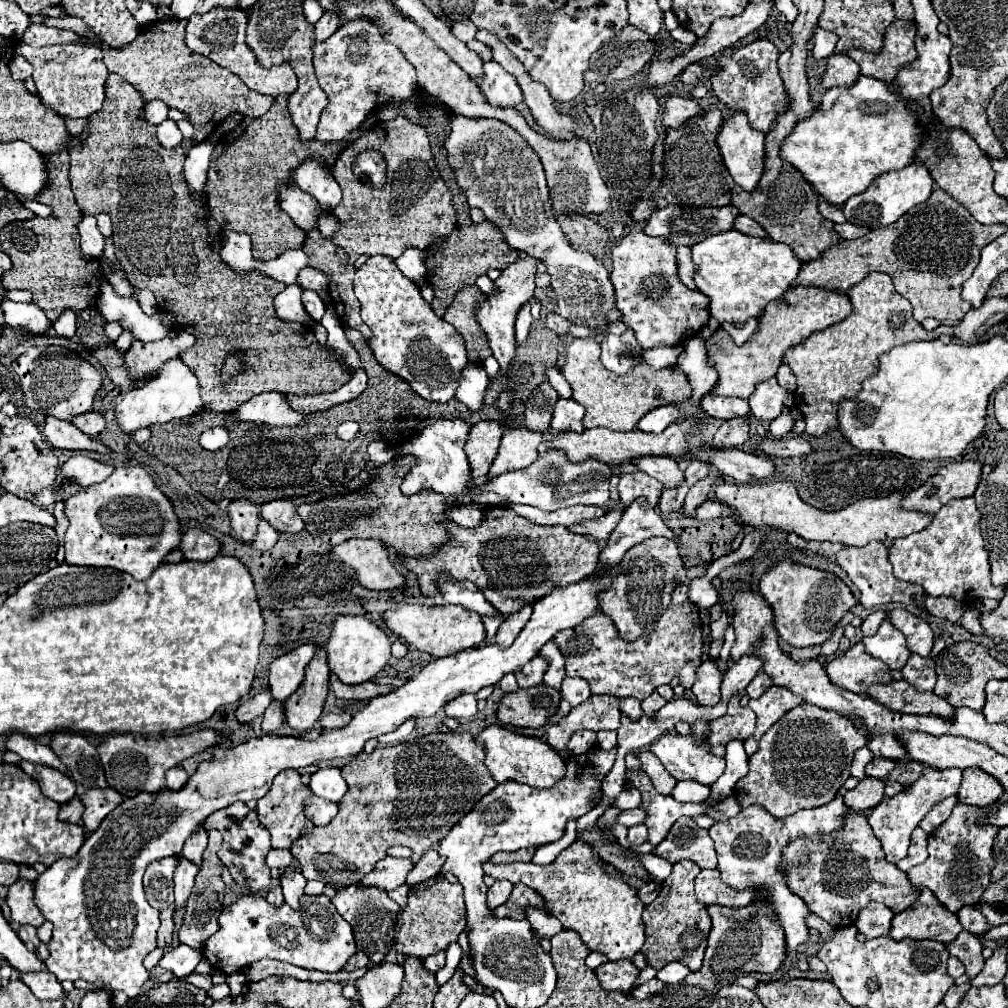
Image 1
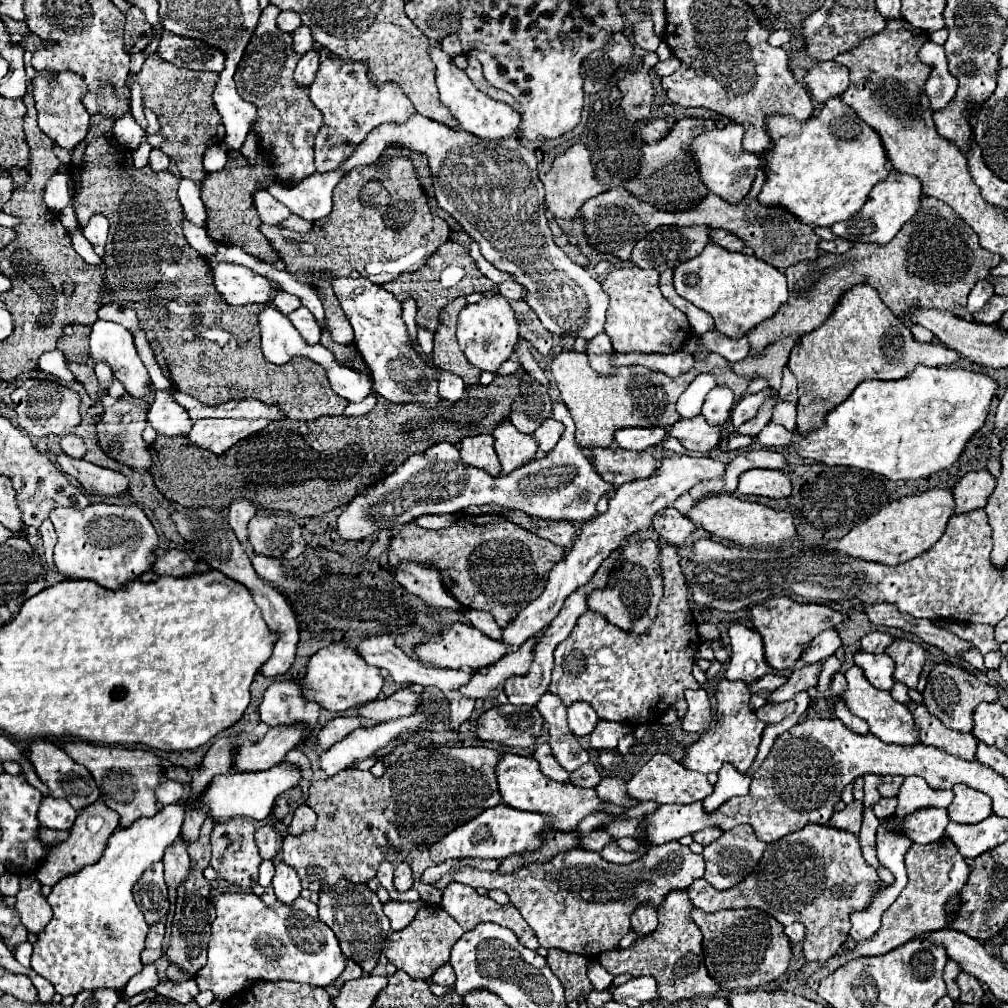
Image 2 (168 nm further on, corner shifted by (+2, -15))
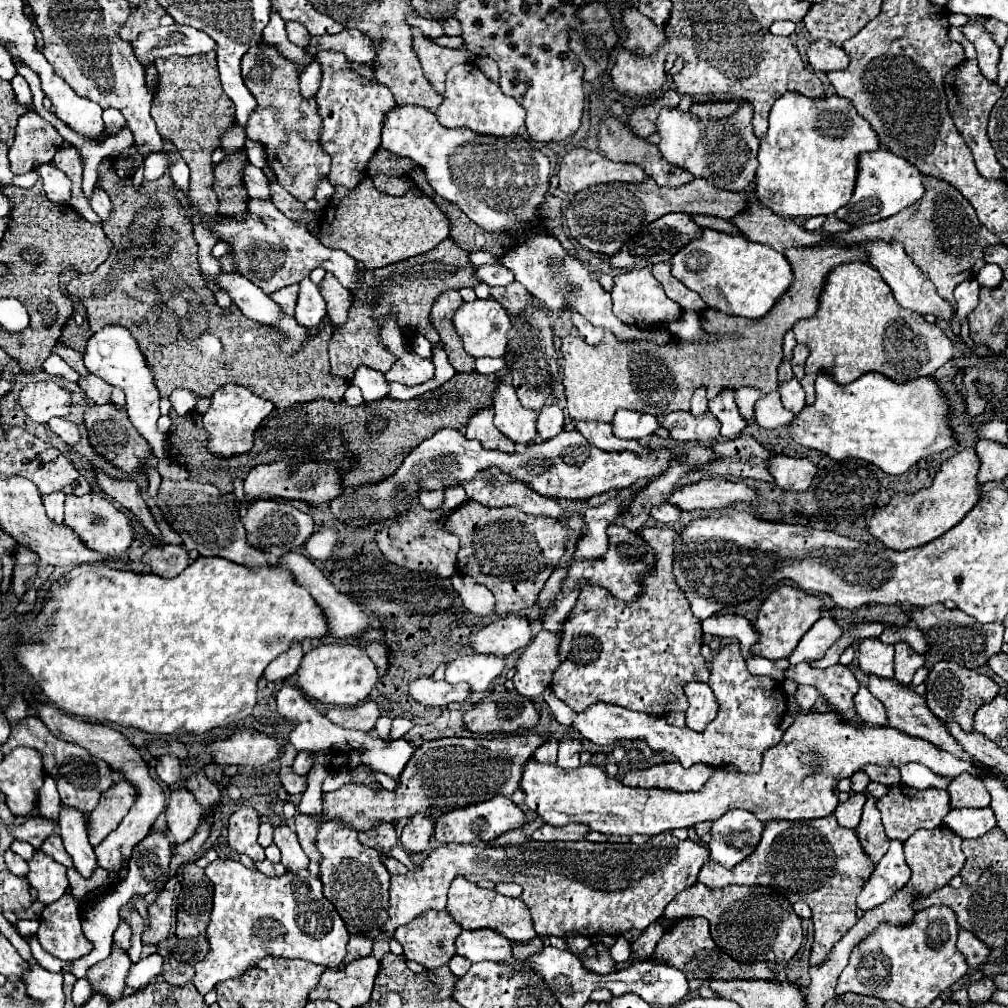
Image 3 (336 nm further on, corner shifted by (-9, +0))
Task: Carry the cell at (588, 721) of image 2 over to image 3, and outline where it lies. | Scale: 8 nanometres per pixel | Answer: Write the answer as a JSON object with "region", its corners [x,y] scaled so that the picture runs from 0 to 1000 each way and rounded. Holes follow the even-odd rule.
{"region":[[[719,640],[707,654],[703,682],[707,684],[713,695],[711,711],[701,719],[699,725],[688,725],[684,721],[666,721],[658,711],[648,711],[642,707],[624,705],[612,699],[604,699],[600,695],[592,695],[576,705],[568,721],[584,735],[592,739],[606,739],[618,733],[640,733],[648,745],[662,745],[668,751],[684,761],[688,757],[701,757],[707,761],[713,759],[729,759],[735,767],[751,767],[755,763],[757,747],[775,735],[777,725],[773,717],[781,703],[779,686],[775,678],[765,672],[749,672],[741,666],[739,654],[735,652],[733,640]]]}

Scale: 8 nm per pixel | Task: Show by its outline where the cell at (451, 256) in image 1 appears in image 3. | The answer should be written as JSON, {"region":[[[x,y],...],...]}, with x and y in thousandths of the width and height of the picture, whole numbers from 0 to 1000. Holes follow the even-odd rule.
{"region":[[[443,235],[428,249],[372,267],[372,269],[360,269],[358,275],[362,277],[362,287],[358,291],[350,293],[350,303],[346,309],[346,316],[338,326],[332,326],[328,338],[326,338],[326,354],[328,354],[328,370],[348,376],[350,368],[356,362],[366,362],[370,366],[376,366],[382,370],[392,354],[376,340],[374,326],[378,324],[378,314],[386,307],[394,307],[394,316],[398,318],[398,324],[402,326],[402,334],[410,334],[410,324],[416,330],[422,330],[430,342],[436,338],[434,326],[428,318],[428,305],[430,299],[439,293],[445,287],[457,287],[457,285],[471,285],[477,279],[473,277],[473,265],[465,259],[465,249],[457,247],[457,243]]]}

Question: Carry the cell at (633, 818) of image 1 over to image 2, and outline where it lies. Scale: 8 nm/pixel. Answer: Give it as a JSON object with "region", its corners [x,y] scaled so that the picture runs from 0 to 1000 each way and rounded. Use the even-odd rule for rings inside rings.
{"region":[[[589,823],[585,827],[575,829],[575,841],[577,843],[587,843],[587,845],[595,845],[603,835],[605,835],[605,827],[599,823]]]}

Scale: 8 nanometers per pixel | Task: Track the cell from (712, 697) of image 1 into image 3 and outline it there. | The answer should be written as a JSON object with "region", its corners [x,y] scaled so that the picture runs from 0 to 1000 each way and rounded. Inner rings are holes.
{"region":[[[684,678],[680,680],[680,688],[684,691],[684,705],[682,709],[682,721],[689,725],[697,725],[711,709],[711,693],[701,678]]]}

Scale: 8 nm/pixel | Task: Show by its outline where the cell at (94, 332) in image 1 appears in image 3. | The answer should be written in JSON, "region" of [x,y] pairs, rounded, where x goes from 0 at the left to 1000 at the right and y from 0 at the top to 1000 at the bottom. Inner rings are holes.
{"region":[[[76,297],[74,301],[74,311],[66,316],[64,324],[63,324],[63,330],[61,330],[61,340],[70,344],[70,346],[78,346],[80,350],[84,348],[84,342],[88,338],[88,334],[92,332],[90,328],[90,322],[86,318],[86,311],[84,311],[84,305],[80,303],[80,299]]]}

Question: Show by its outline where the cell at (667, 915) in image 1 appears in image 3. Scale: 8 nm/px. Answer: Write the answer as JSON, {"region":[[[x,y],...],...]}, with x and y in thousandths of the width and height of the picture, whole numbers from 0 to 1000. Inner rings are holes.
{"region":[[[678,910],[674,912],[652,936],[646,953],[656,953],[672,959],[680,965],[684,973],[684,983],[691,983],[697,975],[705,975],[707,971],[767,971],[767,963],[761,959],[761,955],[749,955],[749,957],[733,957],[719,945],[711,941],[711,938],[705,932],[703,926],[703,914],[699,910]]]}

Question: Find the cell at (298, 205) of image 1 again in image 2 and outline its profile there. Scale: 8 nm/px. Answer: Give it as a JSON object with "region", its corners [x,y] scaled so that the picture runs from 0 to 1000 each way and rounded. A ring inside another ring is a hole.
{"region":[[[264,188],[252,190],[252,206],[262,222],[276,224],[280,218],[288,214],[288,208],[280,200],[276,200],[272,194],[268,194]]]}

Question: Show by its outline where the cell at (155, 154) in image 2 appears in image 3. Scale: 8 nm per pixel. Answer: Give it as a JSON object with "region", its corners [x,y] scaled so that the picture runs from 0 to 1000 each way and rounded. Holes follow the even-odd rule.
{"region":[[[156,150],[152,154],[146,154],[144,156],[144,178],[152,180],[152,178],[158,178],[162,172],[166,172],[172,160],[170,156],[172,154],[168,150]]]}

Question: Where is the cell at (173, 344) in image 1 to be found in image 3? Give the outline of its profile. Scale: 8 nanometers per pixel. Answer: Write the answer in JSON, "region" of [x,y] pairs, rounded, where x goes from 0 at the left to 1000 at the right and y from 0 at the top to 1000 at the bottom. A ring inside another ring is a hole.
{"region":[[[104,400],[104,402],[90,402],[84,408],[84,422],[88,426],[88,438],[90,441],[104,451],[112,461],[120,463],[122,467],[134,467],[140,463],[146,463],[154,451],[146,439],[146,436],[142,436],[136,426],[132,424],[132,420],[126,414],[124,406],[118,406],[112,400]]]}

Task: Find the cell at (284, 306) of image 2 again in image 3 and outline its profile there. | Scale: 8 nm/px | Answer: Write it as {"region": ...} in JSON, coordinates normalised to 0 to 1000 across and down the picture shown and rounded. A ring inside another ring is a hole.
{"region":[[[287,283],[287,285],[281,285],[281,287],[273,289],[269,293],[269,297],[273,301],[277,301],[283,311],[291,313],[293,311],[293,303],[295,303],[295,291],[297,291],[297,283]]]}

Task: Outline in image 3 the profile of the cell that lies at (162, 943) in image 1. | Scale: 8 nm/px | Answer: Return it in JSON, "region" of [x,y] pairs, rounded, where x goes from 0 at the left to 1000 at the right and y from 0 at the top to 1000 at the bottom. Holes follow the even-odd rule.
{"region":[[[168,884],[160,886],[146,902],[148,902],[148,924],[142,928],[144,938],[156,938],[168,928],[170,910],[172,910],[172,888]]]}

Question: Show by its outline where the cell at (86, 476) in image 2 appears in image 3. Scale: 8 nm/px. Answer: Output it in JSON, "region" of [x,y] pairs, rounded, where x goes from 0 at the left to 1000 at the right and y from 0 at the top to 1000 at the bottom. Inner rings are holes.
{"region":[[[94,467],[96,471],[96,481],[108,491],[112,493],[114,497],[118,497],[122,503],[126,503],[128,507],[134,509],[134,513],[148,525],[148,529],[152,529],[158,539],[162,539],[160,535],[160,529],[154,521],[154,515],[152,511],[148,509],[146,501],[144,501],[144,495],[140,493],[140,483],[136,477],[120,477],[120,475],[114,475],[114,473],[108,473],[106,469],[102,467]]]}

